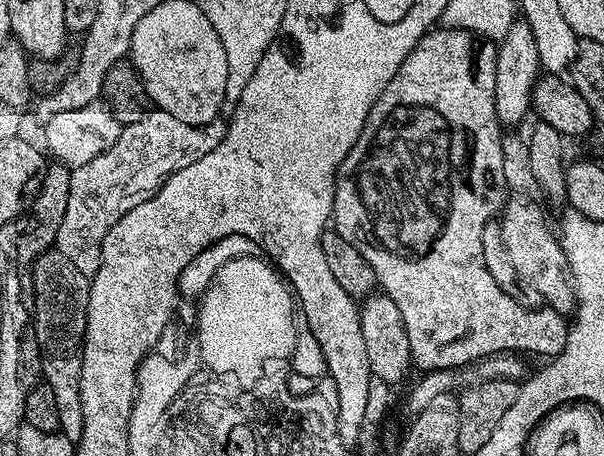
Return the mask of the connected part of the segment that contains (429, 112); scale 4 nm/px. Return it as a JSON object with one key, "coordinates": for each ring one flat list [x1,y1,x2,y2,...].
{"coordinates":[[446,26,436,27,417,42,417,46,405,58,401,70,385,86,385,90,377,98,353,150,339,163,339,172,335,175,335,211,333,228,349,242,349,246,357,246,361,258,373,266,375,283,382,295,393,298,397,302,397,310,401,310,401,322,405,322,405,334,409,334,409,350,411,363,423,372,436,372,446,368,462,369,476,360,484,360,486,356,500,354,524,354,532,352,535,356,550,358,565,350,565,338,569,327,568,317,562,316,553,309,540,306,529,308,526,304,518,304,497,282,493,282,493,274,485,270,485,258,481,250,481,234,485,226,492,223,494,214,502,209,505,203,505,183,502,174,502,142,501,125,495,113,495,82,487,80,487,60,495,60,495,54,487,54,487,40,483,44,471,44,471,31,452,30]]}

